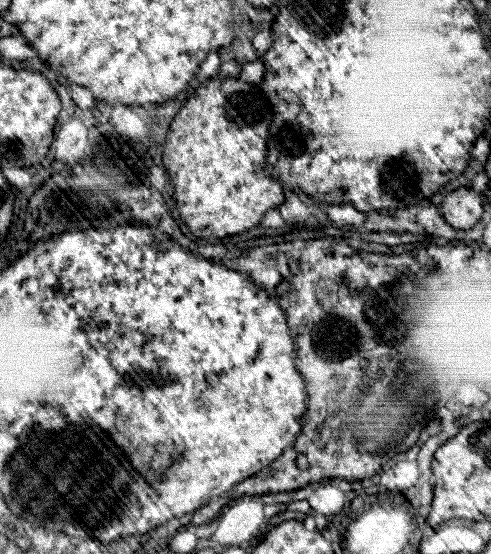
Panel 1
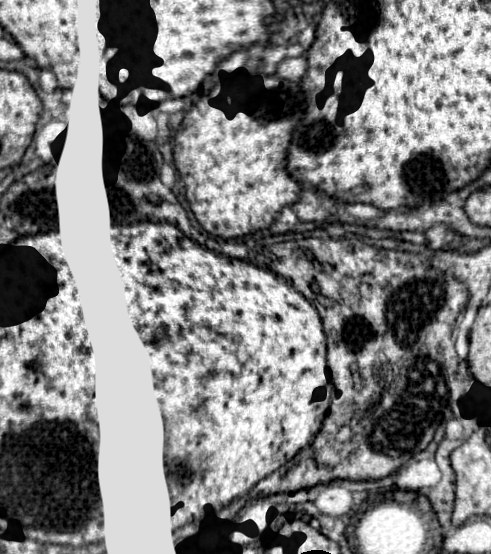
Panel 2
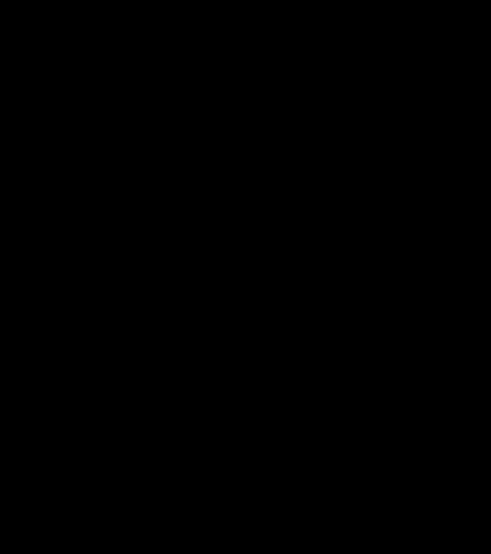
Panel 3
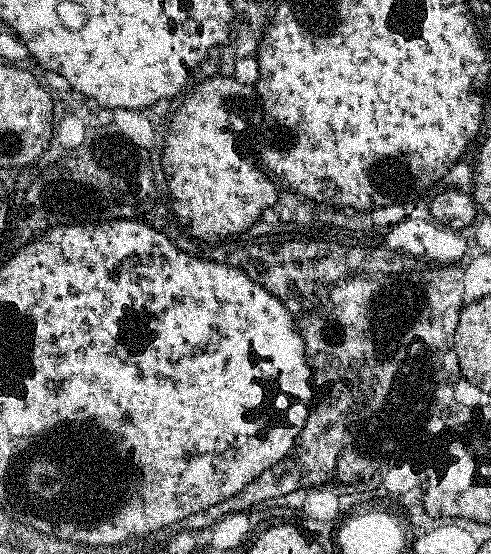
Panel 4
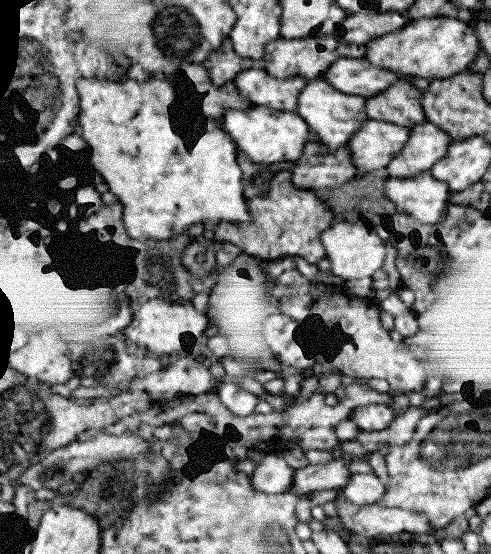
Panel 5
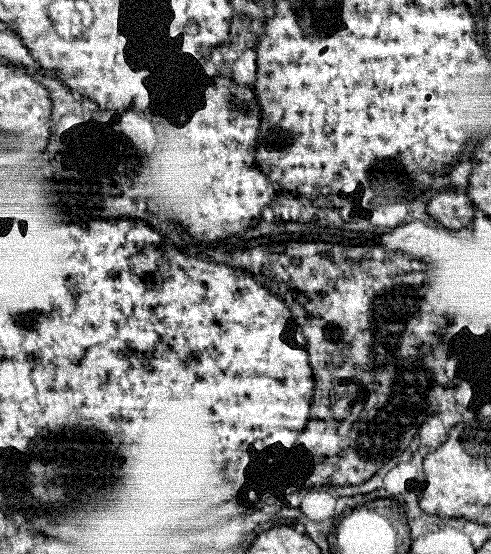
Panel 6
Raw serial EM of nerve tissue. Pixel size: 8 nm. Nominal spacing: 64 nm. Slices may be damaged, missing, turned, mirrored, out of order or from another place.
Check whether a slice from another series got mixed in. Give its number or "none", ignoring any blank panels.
5

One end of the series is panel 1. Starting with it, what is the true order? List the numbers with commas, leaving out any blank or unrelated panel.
1, 2, 4, 6

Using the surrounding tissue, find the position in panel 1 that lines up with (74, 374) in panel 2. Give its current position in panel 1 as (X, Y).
(92, 372)

